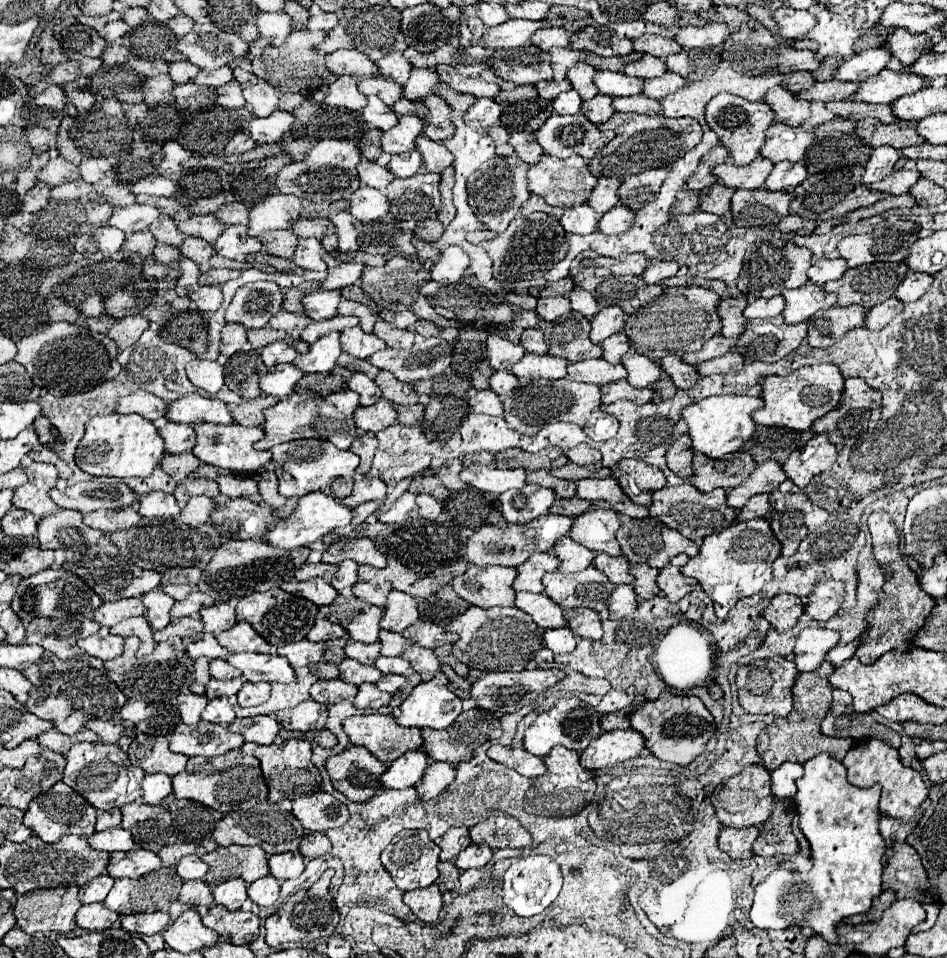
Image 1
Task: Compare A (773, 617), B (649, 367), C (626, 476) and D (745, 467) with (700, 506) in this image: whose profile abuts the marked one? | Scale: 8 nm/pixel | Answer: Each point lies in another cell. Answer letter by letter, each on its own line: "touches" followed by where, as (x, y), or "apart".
A: apart
B: apart
C: touches (653, 494)
D: touches (704, 491)

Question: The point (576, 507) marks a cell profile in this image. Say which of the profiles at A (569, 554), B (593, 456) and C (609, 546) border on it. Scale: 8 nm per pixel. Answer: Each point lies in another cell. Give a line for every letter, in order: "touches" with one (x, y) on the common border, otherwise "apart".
A: apart
B: apart
C: touches (584, 513)

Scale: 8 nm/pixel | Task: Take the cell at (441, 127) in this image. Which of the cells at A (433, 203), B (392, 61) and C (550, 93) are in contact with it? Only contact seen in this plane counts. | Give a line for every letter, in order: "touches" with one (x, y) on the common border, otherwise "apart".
A: apart
B: apart
C: apart

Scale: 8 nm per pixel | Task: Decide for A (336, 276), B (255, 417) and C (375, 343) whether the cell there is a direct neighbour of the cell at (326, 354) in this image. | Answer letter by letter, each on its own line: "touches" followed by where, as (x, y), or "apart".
A: apart
B: apart
C: touches (340, 342)

